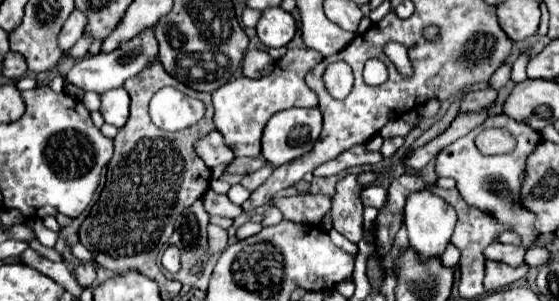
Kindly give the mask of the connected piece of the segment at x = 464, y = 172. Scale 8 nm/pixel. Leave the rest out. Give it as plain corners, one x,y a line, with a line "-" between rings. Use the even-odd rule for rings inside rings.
503,113
489,115
483,125
479,125
477,129
473,129
465,137
457,139
455,143
447,145
437,155
435,171
437,171
439,177
453,177
457,181
457,189
461,191
463,199
469,205
479,207
479,209
491,213
501,223
511,225
513,231
517,231
521,235
523,245
525,247
531,247
533,241
535,241
535,237
537,237
537,233
533,231
535,217
521,207
521,203
519,203
519,185
521,185
523,171
525,171
525,159
537,147
539,141
541,141
541,135
537,131
533,131
529,125
517,123
511,117
505,117
-
489,127
503,127
503,129
507,129
517,139
515,151
513,153
507,153
507,155
481,155
479,149
475,147
475,137
479,135
479,131
489,129

